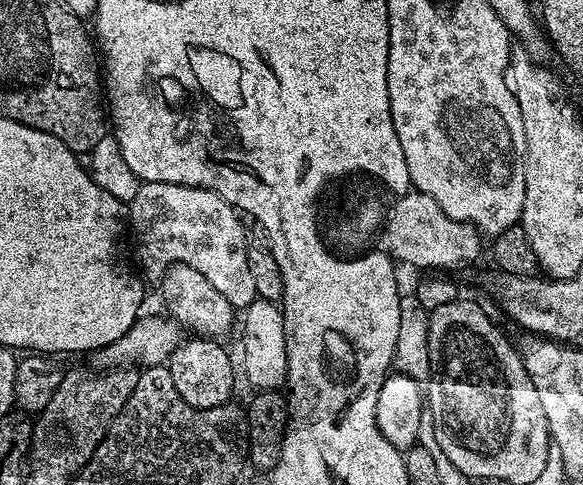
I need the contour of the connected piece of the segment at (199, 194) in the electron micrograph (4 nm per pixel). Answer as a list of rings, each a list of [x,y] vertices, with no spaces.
[[[142,182],[139,183],[138,189],[136,190],[136,198],[132,198],[128,202],[128,224],[129,227],[132,229],[132,236],[134,232],[134,240],[136,243],[138,243],[138,260],[140,263],[142,263],[142,268],[144,271],[146,271],[145,279],[147,281],[154,280],[154,282],[161,281],[164,270],[167,268],[170,268],[173,266],[173,264],[187,264],[188,266],[192,266],[192,270],[198,270],[200,274],[204,274],[204,278],[208,278],[208,282],[212,282],[212,286],[216,286],[216,290],[220,290],[220,294],[224,294],[224,298],[228,298],[228,302],[232,307],[235,308],[235,310],[245,310],[250,303],[252,303],[254,300],[257,300],[258,295],[256,294],[256,285],[254,283],[254,279],[252,279],[252,274],[248,274],[248,232],[247,229],[244,227],[242,228],[242,220],[243,217],[239,215],[239,213],[234,209],[230,203],[227,202],[224,198],[220,198],[217,196],[214,192],[209,192],[208,190],[204,190],[203,188],[193,188],[192,186],[180,186],[179,184],[169,184],[168,182]]]

